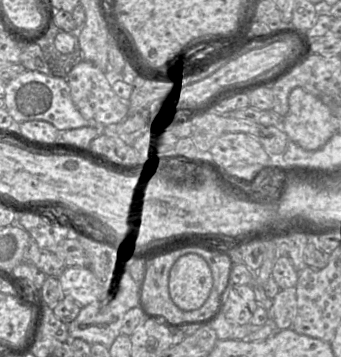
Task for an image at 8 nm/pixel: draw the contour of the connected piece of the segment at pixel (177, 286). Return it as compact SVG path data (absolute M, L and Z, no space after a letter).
M197 254L181 256L170 269L169 294L183 311L194 311L203 306L212 287L211 269L206 260Z

